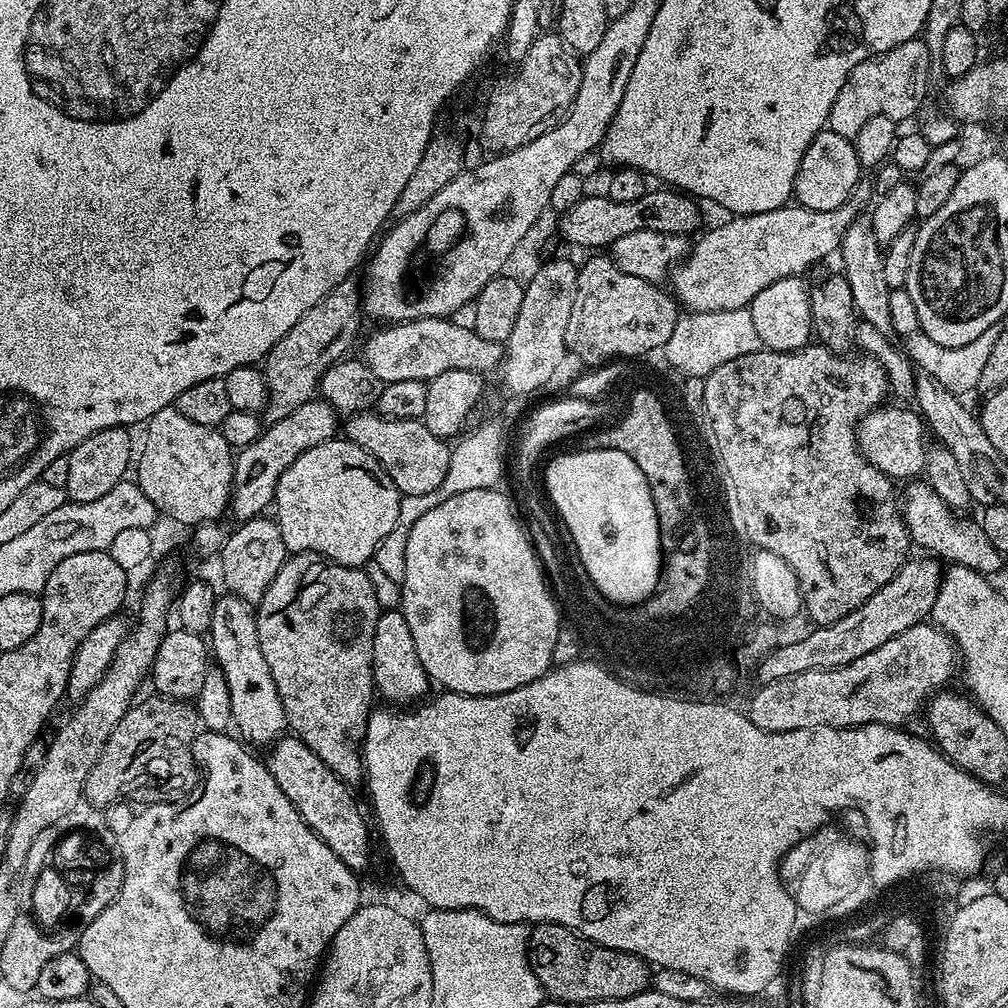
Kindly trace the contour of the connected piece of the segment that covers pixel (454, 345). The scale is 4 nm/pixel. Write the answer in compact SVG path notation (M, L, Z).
M427 316L424 319L407 320L383 328L386 329L374 333L365 342L364 350L360 354L369 370L384 384L390 381L427 382L448 370L470 370L489 374L494 368L501 367L507 355L507 347L501 341L484 339L474 328L458 326L455 320L447 317Z

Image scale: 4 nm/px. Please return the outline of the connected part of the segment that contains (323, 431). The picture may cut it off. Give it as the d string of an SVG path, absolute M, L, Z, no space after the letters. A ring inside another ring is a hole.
M314 398L310 402L298 406L298 410L294 410L294 414L282 418L276 424L268 424L252 444L239 449L239 451L235 453L234 467L232 469L232 487L230 489L231 515L236 515L238 518L237 521L243 522L246 520L255 520L261 514L267 513L264 511L266 511L267 508L269 511L269 509L273 507L280 475L294 462L294 458L298 458L306 450L310 450L322 442L333 439L338 432L336 419L338 419L338 413L327 400Z

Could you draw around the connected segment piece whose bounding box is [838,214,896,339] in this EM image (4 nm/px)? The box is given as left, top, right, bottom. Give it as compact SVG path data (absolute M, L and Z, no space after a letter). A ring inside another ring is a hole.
M861 214L846 230L838 249L838 256L844 259L842 275L849 283L857 317L863 323L874 326L874 330L878 330L879 334L886 338L895 337L896 331L890 322L892 289L886 286L886 277L882 270L884 254L878 238L874 238L874 226L867 215Z

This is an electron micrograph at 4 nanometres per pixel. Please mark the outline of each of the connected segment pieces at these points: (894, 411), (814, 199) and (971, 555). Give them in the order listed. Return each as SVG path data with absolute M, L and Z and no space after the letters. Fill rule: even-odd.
M881 406L874 409L856 425L856 443L859 444L863 456L879 472L885 472L893 481L908 482L919 477L924 471L926 424L921 419L919 411L911 407L910 409L908 406L888 407Z
M830 130L819 132L802 154L802 162L796 175L795 203L810 210L840 208L848 201L850 194L856 189L856 183L861 179L862 169L855 143L849 137L834 134Z
M916 478L903 485L902 515L913 545L917 549L925 548L928 551L925 553L933 557L943 558L945 561L961 564L985 574L993 574L992 572L998 571L1006 564L1005 557L1000 555L994 542L986 538L984 527L975 519L963 520L964 516L947 505L923 479Z

